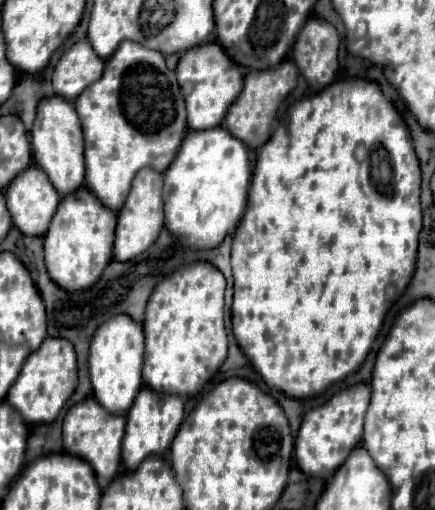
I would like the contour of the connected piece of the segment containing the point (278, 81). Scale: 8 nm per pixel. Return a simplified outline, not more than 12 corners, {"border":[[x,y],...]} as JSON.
{"border":[[290,59],[248,69],[224,127],[260,149],[280,101],[296,87]]}

